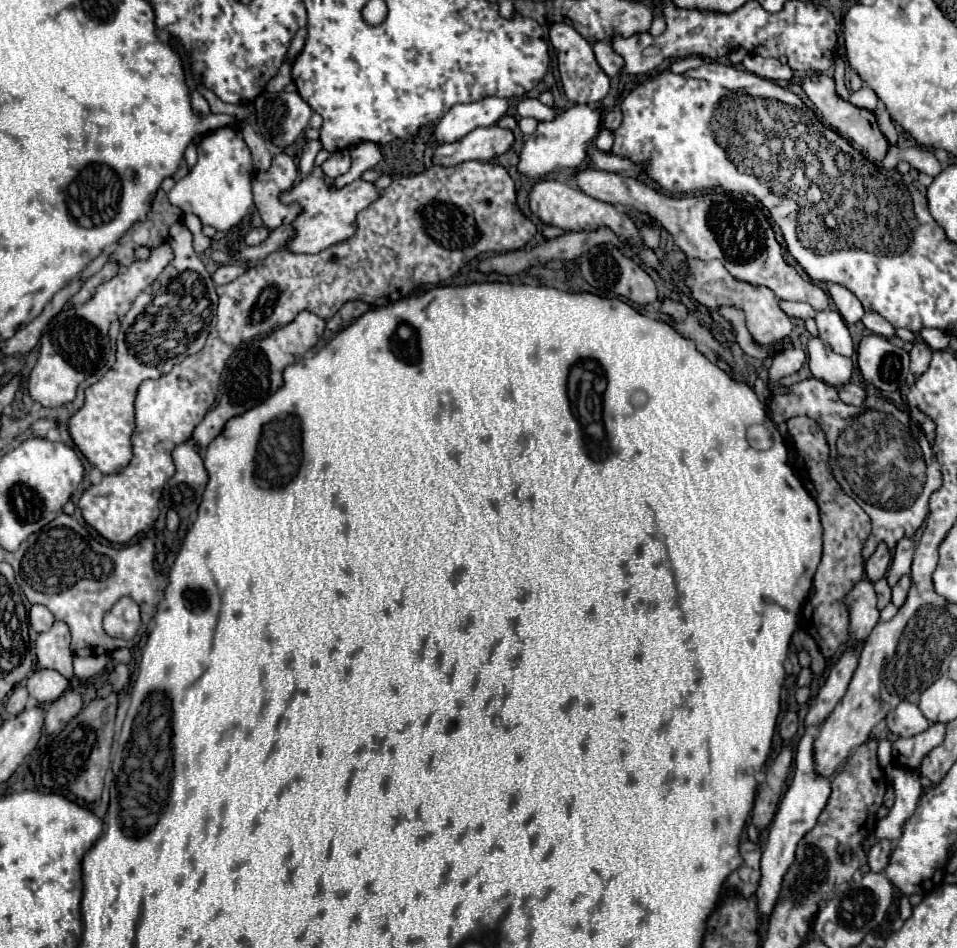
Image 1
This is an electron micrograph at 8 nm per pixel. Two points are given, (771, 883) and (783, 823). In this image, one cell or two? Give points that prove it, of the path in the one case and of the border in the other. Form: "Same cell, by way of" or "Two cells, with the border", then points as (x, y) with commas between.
Same cell, by way of (776, 836), (781, 832)

